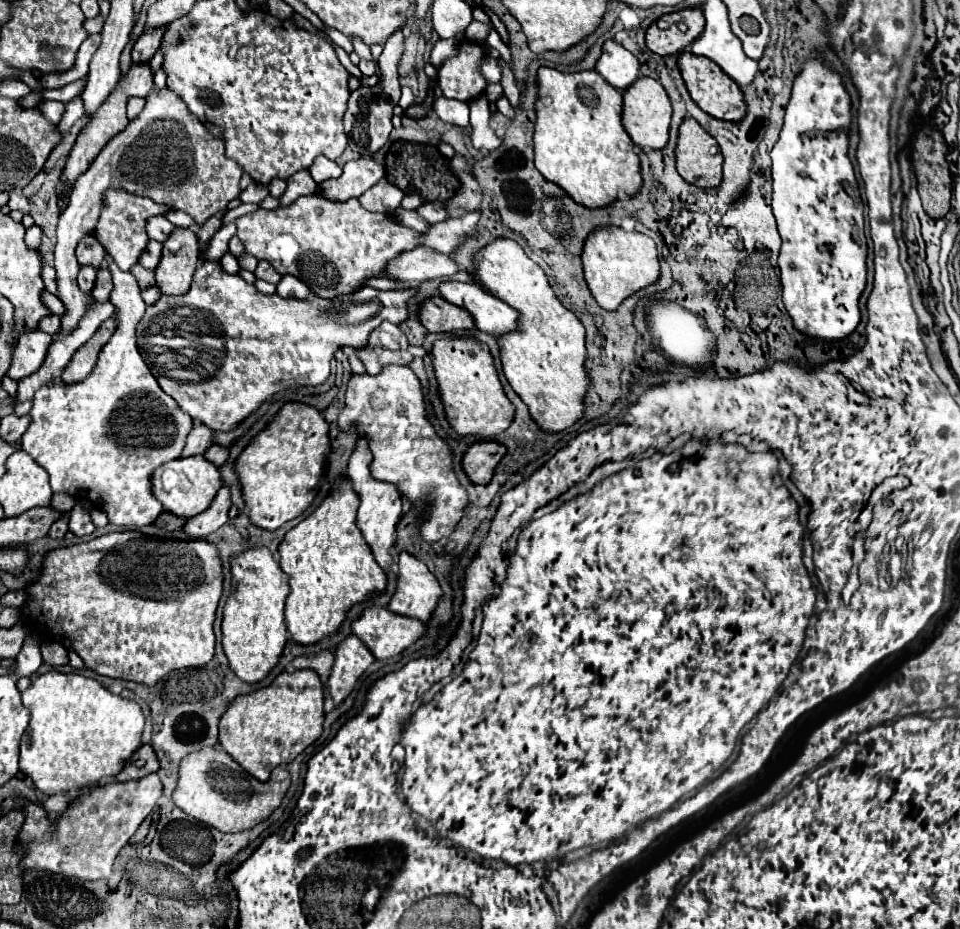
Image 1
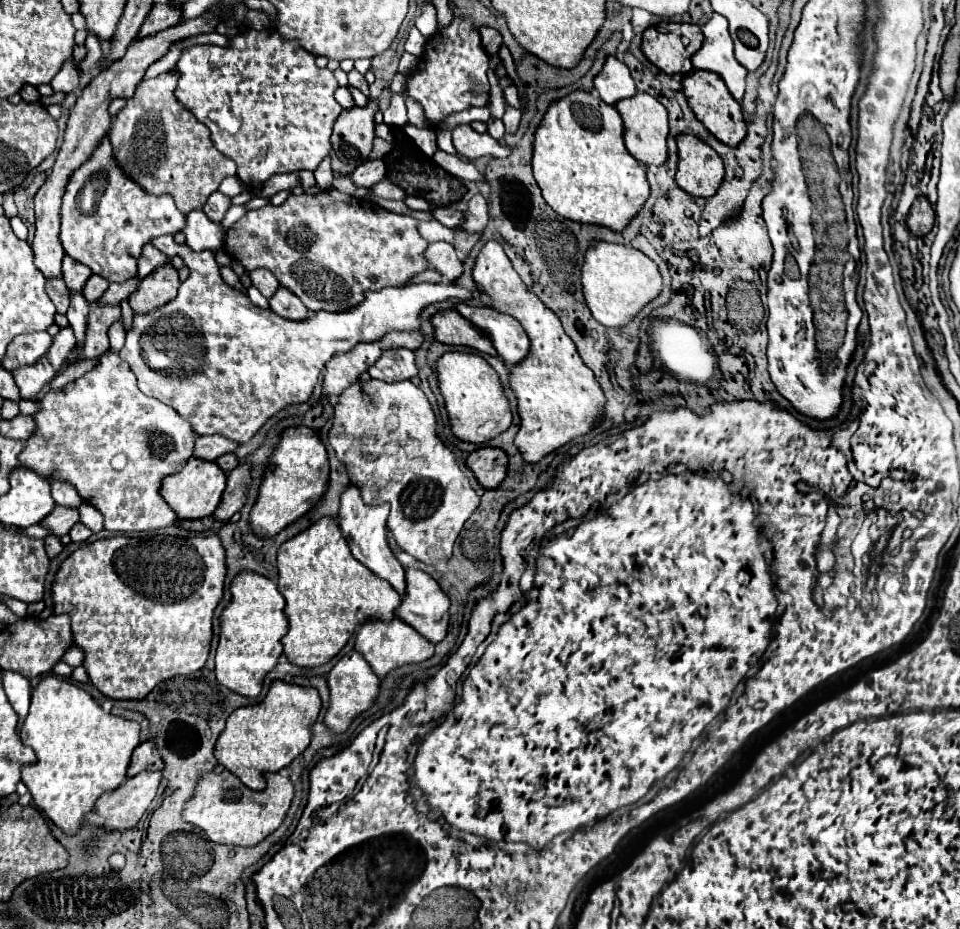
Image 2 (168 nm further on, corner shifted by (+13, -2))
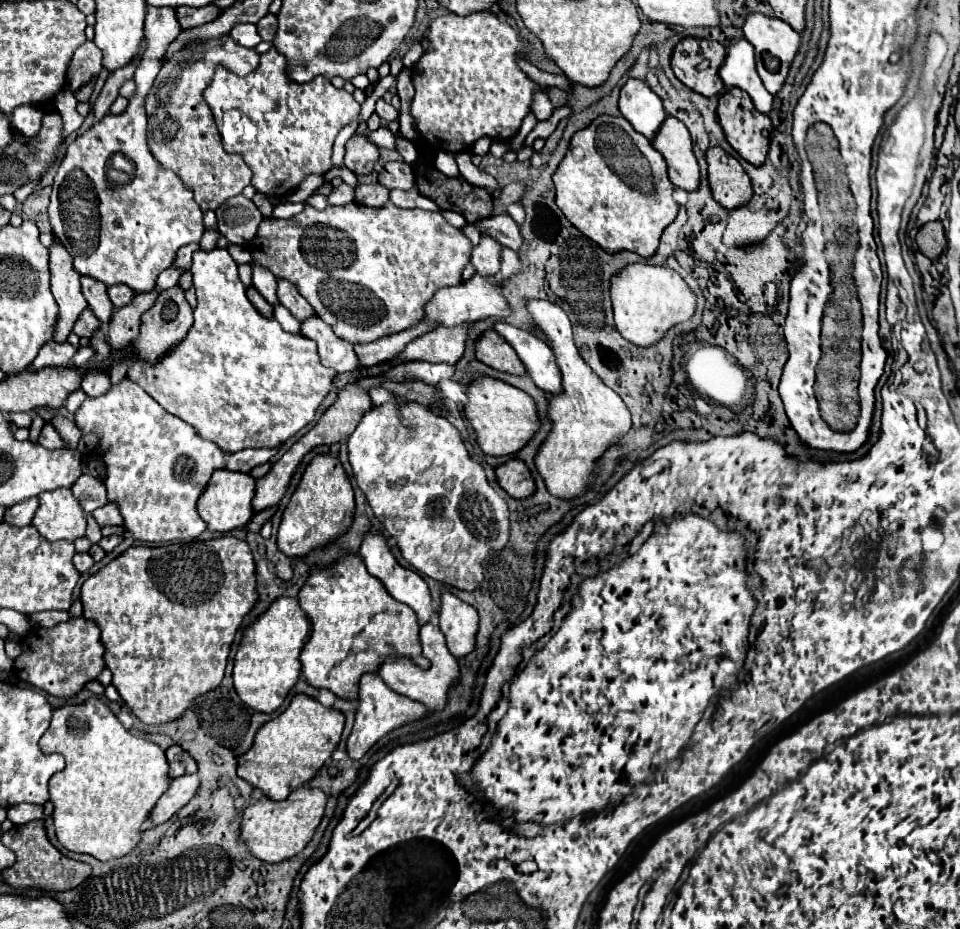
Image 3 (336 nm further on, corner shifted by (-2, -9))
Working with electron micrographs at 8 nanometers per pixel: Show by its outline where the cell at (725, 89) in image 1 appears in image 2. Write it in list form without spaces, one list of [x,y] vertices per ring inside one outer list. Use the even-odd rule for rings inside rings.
[[[693,71],[689,77],[683,79],[685,87],[685,97],[695,113],[695,117],[725,145],[737,147],[745,139],[745,119],[743,119],[743,109],[741,105],[733,99],[729,93],[725,81],[717,77],[717,73],[705,73],[705,71]]]

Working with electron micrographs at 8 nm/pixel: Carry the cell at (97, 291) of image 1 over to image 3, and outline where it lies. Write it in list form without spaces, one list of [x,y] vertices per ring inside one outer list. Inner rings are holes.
[[[118,284],[118,286],[110,286],[108,288],[108,296],[110,296],[110,302],[114,304],[114,308],[118,310],[118,308],[122,308],[122,306],[126,306],[126,304],[130,304],[132,302],[132,290],[128,288],[128,286],[124,286],[124,284]]]

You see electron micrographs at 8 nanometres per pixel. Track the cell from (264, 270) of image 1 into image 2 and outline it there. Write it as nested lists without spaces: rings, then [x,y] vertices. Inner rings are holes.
[[[255,269],[249,273],[253,285],[267,297],[271,299],[275,295],[275,291],[279,289],[279,281],[273,277],[273,273],[269,269]]]

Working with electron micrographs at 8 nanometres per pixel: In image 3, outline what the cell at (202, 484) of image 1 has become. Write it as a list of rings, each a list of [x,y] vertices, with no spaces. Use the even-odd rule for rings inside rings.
[[[226,468],[212,472],[212,478],[208,482],[208,488],[200,494],[198,500],[198,512],[200,518],[206,520],[208,530],[212,532],[230,532],[234,528],[246,526],[248,520],[252,518],[252,496],[254,496],[256,480],[250,474],[244,472],[230,472]]]

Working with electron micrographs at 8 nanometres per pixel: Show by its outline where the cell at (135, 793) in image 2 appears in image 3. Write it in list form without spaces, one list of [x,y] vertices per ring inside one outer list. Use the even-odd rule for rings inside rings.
[[[196,774],[174,778],[168,786],[168,792],[164,792],[164,796],[160,796],[160,800],[156,802],[156,808],[152,808],[152,816],[148,818],[148,824],[158,826],[168,818],[172,818],[194,796],[198,784],[200,780]]]

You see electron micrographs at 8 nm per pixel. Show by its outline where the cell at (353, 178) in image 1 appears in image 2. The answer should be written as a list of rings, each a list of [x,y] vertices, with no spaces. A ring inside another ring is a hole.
[[[369,159],[369,161],[361,163],[361,165],[351,173],[351,179],[355,181],[355,185],[369,189],[369,187],[373,187],[375,183],[383,181],[385,175],[387,175],[385,163],[383,163],[381,159],[375,159],[375,161]]]

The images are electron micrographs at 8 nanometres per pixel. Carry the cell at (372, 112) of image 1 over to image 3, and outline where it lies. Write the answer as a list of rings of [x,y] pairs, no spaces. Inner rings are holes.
[[[354,134],[346,142],[344,164],[354,174],[370,174],[380,158],[380,148],[370,140],[368,134]]]

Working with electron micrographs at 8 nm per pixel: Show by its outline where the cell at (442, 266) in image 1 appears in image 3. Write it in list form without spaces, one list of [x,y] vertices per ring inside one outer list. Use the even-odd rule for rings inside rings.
[[[482,236],[480,244],[474,246],[472,254],[470,254],[470,262],[476,268],[476,274],[488,276],[488,278],[498,274],[498,270],[500,270],[500,250],[502,250],[502,246],[498,242],[494,242],[488,236]]]

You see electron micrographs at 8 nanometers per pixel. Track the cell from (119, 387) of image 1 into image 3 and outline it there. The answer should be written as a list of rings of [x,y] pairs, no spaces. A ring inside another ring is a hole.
[[[128,378],[112,384],[104,396],[86,398],[82,406],[74,412],[74,418],[82,434],[94,434],[98,438],[92,454],[98,456],[104,466],[104,486],[108,492],[108,502],[120,508],[120,514],[124,516],[124,530],[130,532],[134,540],[142,542],[198,538],[206,530],[206,522],[196,512],[196,500],[206,488],[212,472],[216,468],[224,468],[224,460],[228,470],[250,472],[254,466],[268,462],[278,452],[278,448],[244,448],[240,452],[228,454],[226,458],[226,454],[216,444],[196,436],[196,430],[190,424],[184,424],[184,420],[168,416],[168,412],[164,412],[164,408],[160,408],[160,404],[152,400],[152,396],[148,396]]]

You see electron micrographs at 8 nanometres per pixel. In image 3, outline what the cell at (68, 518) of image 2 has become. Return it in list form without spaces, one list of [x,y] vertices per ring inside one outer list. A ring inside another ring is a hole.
[[[106,504],[98,510],[94,510],[94,520],[98,522],[100,528],[108,526],[108,524],[112,524],[112,526],[122,526],[124,524],[124,520],[122,520],[122,516],[120,516],[120,512],[114,504]]]

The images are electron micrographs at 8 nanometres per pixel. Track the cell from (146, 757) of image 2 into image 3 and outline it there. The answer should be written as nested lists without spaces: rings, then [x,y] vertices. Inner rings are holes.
[[[170,746],[166,750],[166,758],[168,758],[168,766],[170,766],[170,770],[168,770],[170,778],[178,778],[178,776],[196,772],[196,762],[180,746]]]

